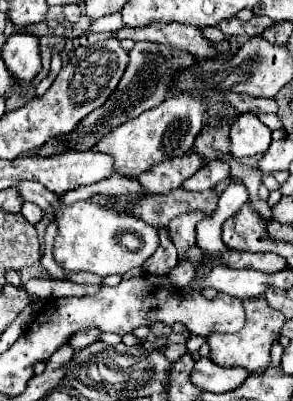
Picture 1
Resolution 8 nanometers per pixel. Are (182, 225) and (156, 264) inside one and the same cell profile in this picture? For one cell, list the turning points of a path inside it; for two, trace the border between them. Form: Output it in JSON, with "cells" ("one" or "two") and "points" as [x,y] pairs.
{"cells":"two","points":[[167,227],[169,229],[171,240],[173,241],[173,244],[175,244],[176,249],[178,250],[178,262]]}

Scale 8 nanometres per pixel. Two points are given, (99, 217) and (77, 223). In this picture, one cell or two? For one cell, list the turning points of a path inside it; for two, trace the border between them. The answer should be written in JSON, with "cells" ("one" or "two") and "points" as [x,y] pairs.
{"cells":"one","points":[[86,226]]}

